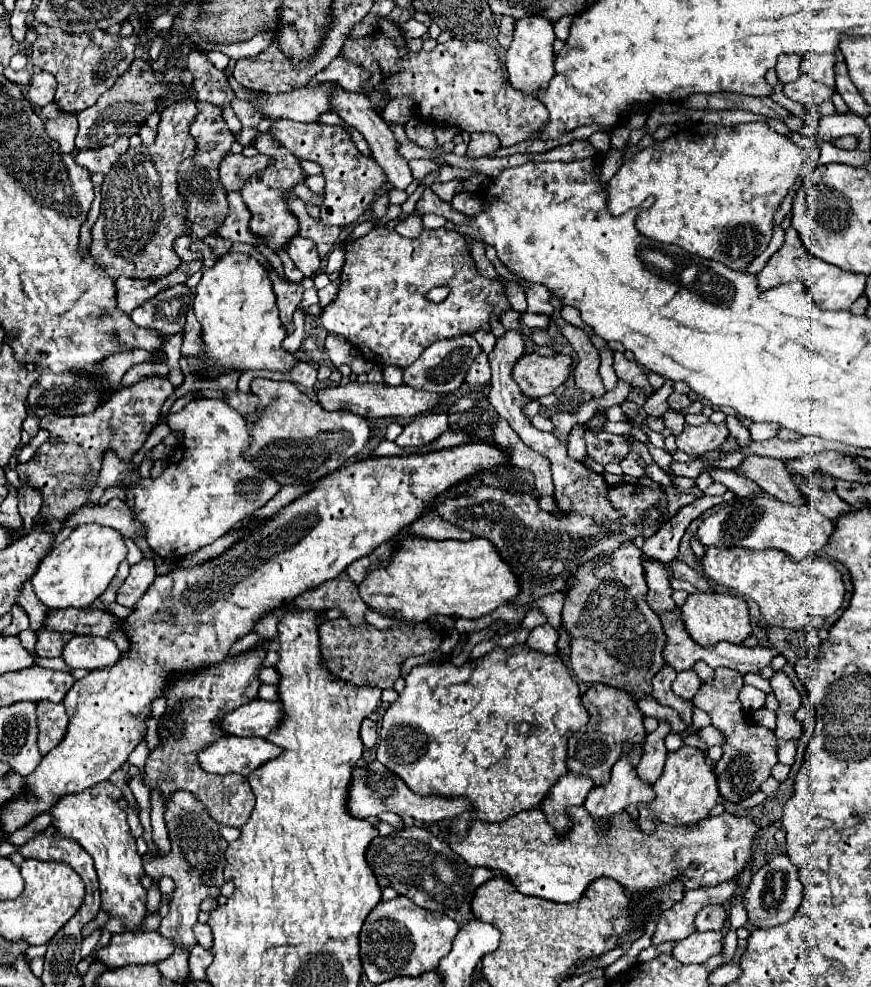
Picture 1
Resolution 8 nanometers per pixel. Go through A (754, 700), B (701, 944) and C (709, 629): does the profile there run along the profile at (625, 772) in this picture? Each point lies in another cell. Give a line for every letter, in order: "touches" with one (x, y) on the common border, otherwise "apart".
A: apart
B: apart
C: apart

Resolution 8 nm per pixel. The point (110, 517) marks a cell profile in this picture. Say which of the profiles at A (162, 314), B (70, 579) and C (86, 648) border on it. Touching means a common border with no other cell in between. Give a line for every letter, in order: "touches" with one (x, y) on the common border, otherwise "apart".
A: apart
B: touches (103, 524)
C: apart

